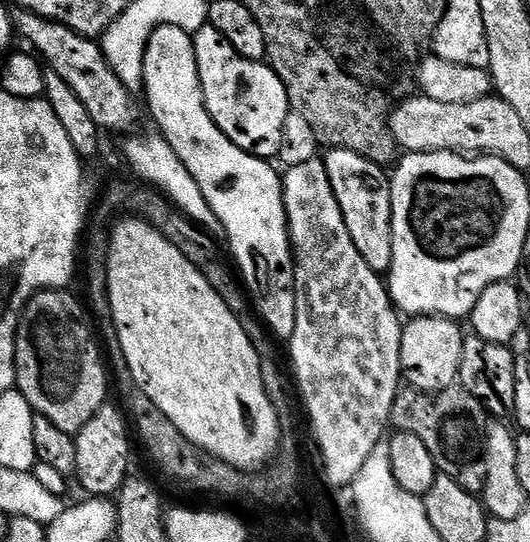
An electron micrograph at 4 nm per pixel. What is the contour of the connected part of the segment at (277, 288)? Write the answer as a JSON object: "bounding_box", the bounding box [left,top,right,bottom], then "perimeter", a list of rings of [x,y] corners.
{"bounding_box":[143,27,295,341],"perimeter":[[[159,27],[149,38],[143,61],[143,96],[149,102],[149,111],[157,122],[160,138],[171,145],[171,149],[183,161],[187,173],[195,177],[195,185],[203,193],[207,205],[219,217],[233,250],[232,262],[255,304],[256,314],[262,324],[278,340],[288,341],[295,333],[295,289],[293,288],[293,248],[289,245],[289,222],[285,216],[285,202],[281,188],[282,176],[277,175],[274,164],[260,159],[235,145],[219,125],[207,113],[203,89],[199,81],[199,65],[195,61],[193,36],[184,27]]]}

